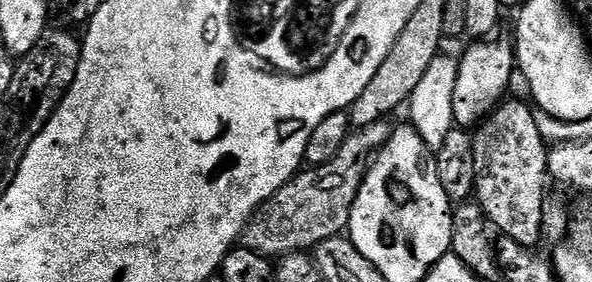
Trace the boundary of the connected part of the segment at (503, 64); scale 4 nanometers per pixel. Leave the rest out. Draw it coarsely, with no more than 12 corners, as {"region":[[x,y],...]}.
{"region":[[475,41],[459,59],[455,127],[504,102],[517,71],[510,42]]}

